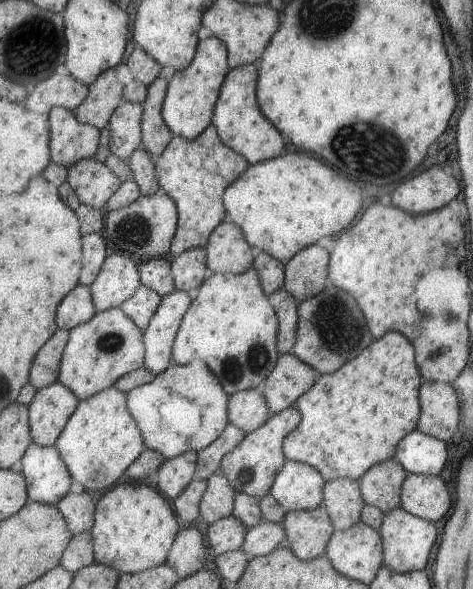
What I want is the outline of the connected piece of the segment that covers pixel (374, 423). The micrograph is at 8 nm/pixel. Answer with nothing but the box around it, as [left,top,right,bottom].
[281,332,422,481]

